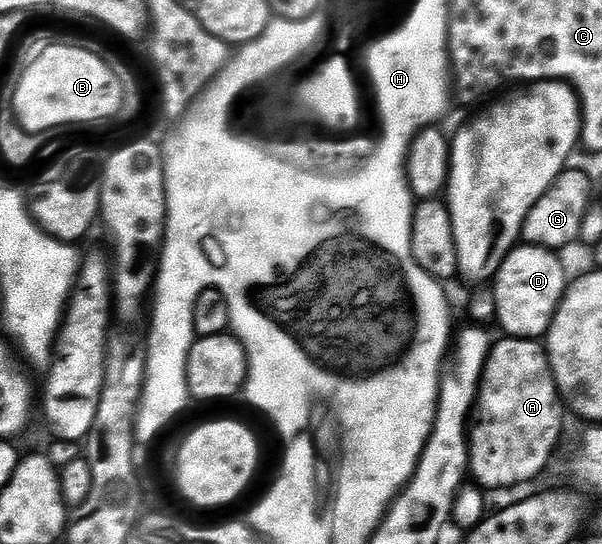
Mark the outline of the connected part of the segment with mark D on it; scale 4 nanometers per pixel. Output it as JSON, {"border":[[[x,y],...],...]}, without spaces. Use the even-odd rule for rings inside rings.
{"border":[[[523,244],[515,247],[502,260],[492,288],[496,295],[496,321],[502,324],[502,333],[508,337],[525,337],[527,339],[545,338],[554,312],[568,288],[566,269],[557,252],[537,245]]]}

